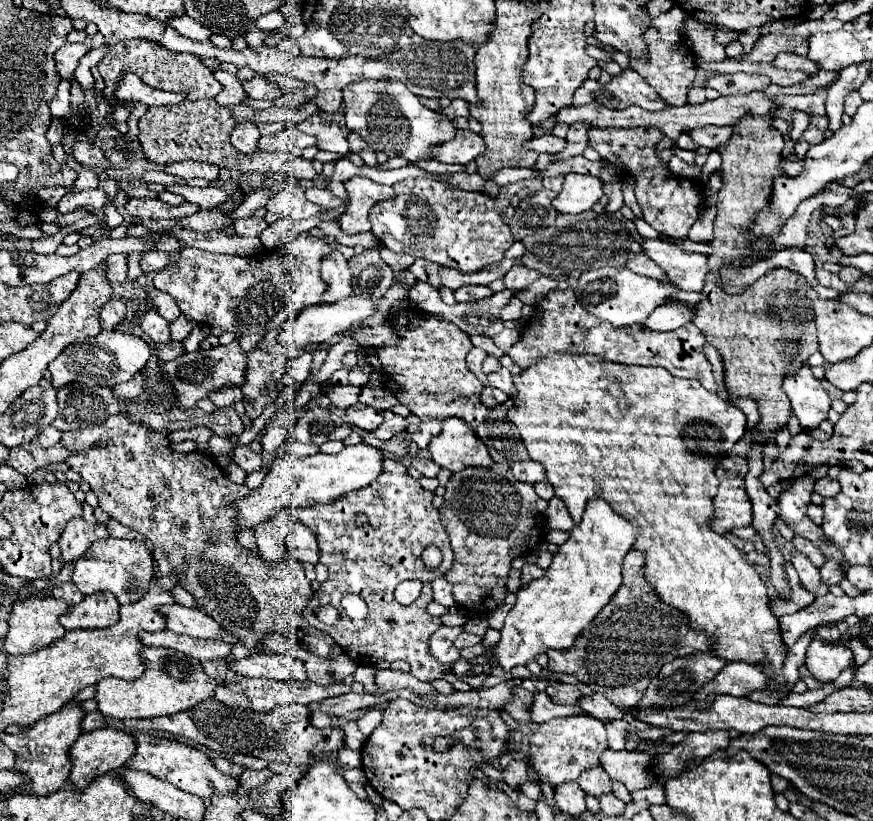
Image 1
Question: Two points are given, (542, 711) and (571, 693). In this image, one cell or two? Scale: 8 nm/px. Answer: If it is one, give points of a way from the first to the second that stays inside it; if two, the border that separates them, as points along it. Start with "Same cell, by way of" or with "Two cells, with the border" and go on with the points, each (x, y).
Two cells, with the border (546, 692), (551, 697), (551, 700), (555, 702), (555, 704), (569, 706), (577, 705)

